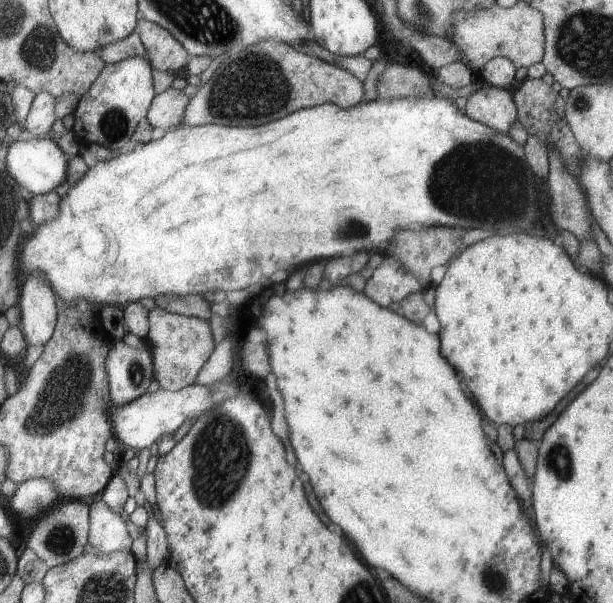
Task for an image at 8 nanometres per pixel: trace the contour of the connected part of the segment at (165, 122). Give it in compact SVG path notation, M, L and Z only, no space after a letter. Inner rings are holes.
M171 88L162 94L157 94L153 100L148 116L153 127L164 131L173 131L183 125L185 112L190 104L189 96L183 90Z

